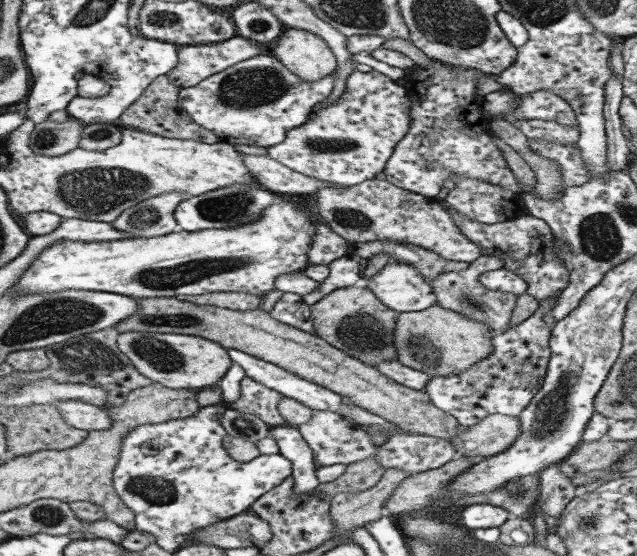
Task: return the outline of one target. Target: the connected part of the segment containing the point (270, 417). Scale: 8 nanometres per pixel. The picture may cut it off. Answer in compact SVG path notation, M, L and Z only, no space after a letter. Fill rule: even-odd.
M245 376L241 381L240 396L228 407L256 415L268 426L285 426L287 423L278 410L279 402L283 398L282 393Z

